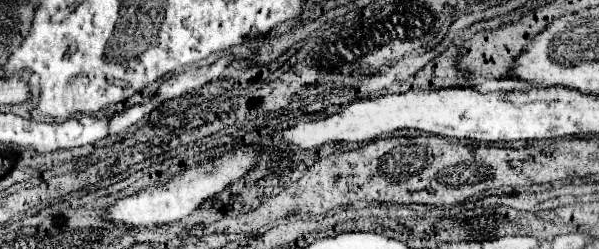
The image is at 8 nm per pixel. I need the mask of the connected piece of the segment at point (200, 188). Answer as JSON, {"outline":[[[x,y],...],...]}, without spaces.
{"outline":[[[242,145],[234,151],[228,151],[220,157],[216,157],[216,159],[188,167],[182,173],[170,177],[170,181],[166,183],[168,189],[156,189],[154,185],[150,185],[150,187],[134,193],[132,197],[126,197],[126,199],[114,203],[112,207],[108,207],[106,215],[114,223],[124,223],[124,225],[130,225],[130,227],[150,227],[150,225],[162,225],[162,223],[178,221],[178,219],[190,215],[204,199],[220,193],[226,185],[244,177],[254,167],[256,155],[260,153],[258,145],[252,145],[252,147],[254,147],[254,151],[246,151],[244,145]]]}

